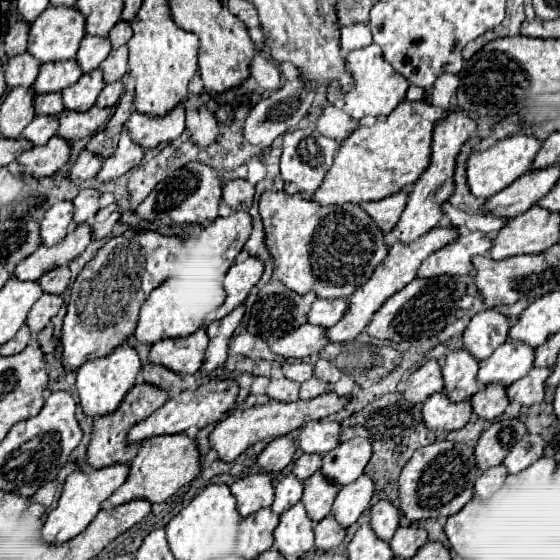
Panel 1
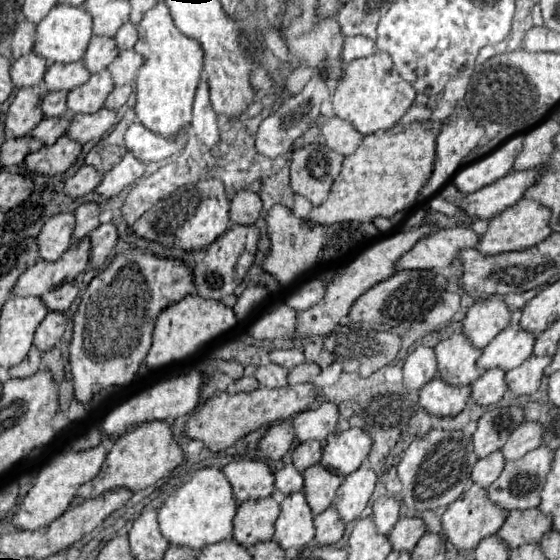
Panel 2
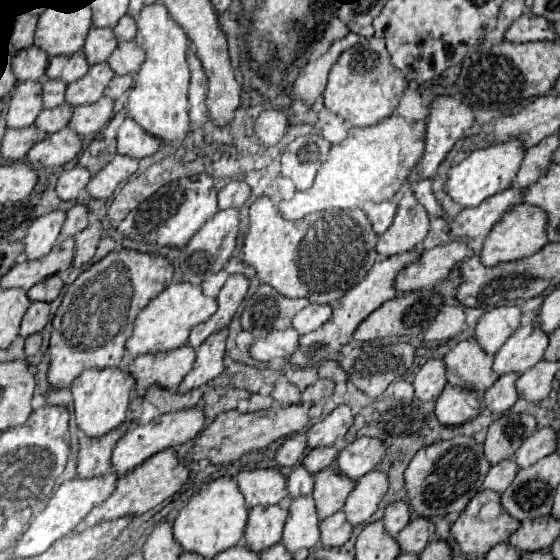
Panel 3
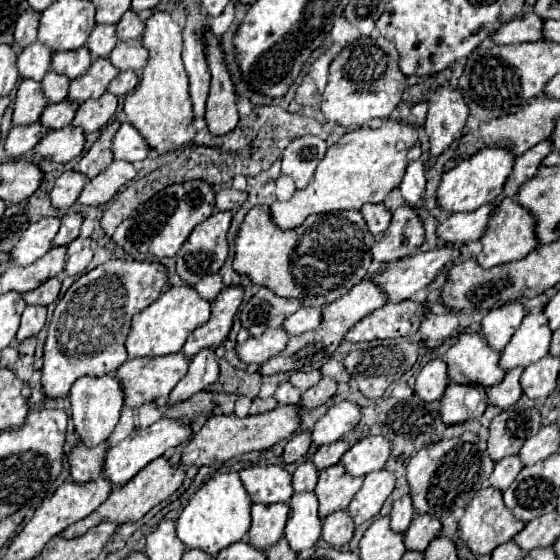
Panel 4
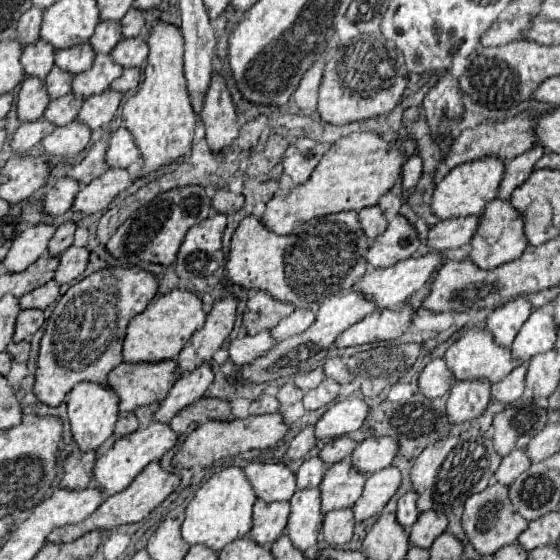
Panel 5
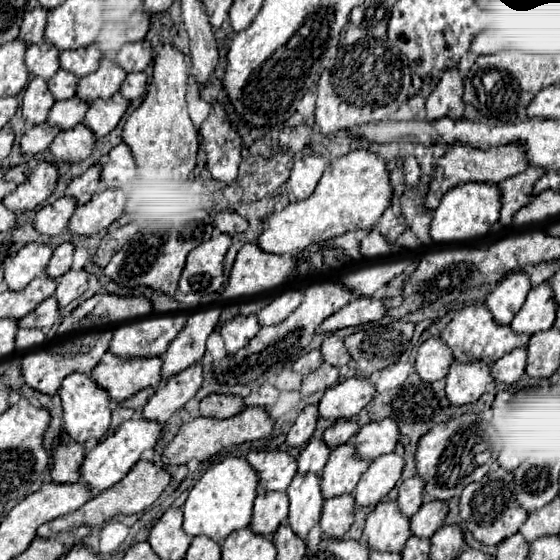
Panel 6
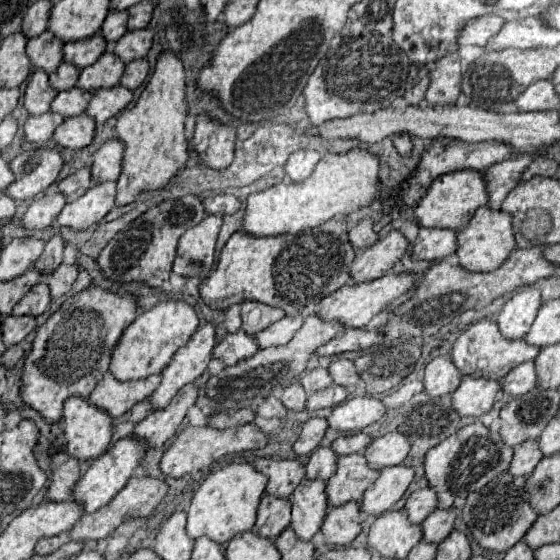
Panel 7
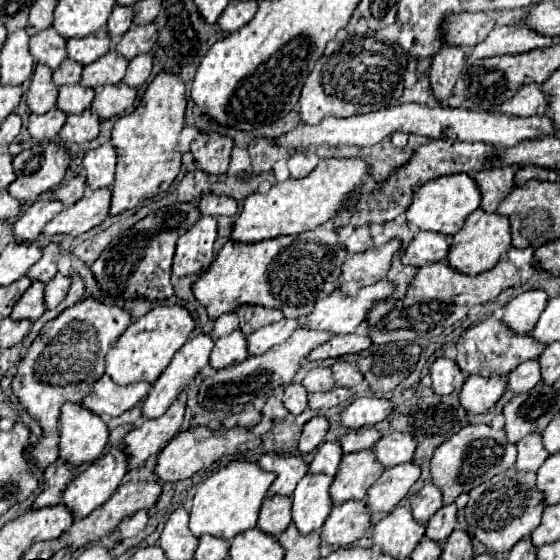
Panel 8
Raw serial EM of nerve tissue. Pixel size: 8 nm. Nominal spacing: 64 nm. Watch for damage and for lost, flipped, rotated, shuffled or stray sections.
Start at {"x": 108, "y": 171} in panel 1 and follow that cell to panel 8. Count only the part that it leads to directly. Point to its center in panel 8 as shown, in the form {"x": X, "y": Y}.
{"x": 93, "y": 211}

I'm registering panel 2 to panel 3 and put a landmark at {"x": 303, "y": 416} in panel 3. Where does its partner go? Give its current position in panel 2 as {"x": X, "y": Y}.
{"x": 293, "y": 403}

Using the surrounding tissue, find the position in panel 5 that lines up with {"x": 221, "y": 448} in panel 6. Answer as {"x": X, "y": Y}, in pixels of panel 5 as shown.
{"x": 223, "y": 455}

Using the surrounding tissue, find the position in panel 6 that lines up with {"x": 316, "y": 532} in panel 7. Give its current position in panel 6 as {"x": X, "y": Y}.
{"x": 314, "y": 523}

